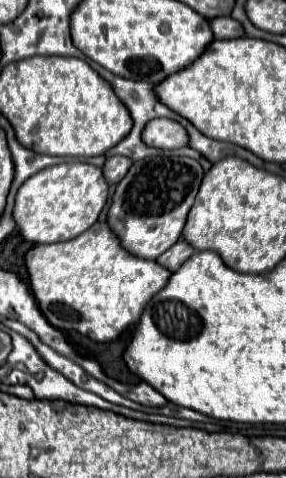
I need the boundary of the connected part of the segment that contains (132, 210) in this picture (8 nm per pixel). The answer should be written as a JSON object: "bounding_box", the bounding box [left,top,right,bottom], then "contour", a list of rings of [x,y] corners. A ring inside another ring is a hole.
{"bounding_box":[108,154,204,260],"contour":[[[150,154],[140,162],[132,162],[130,172],[116,188],[108,210],[108,224],[122,240],[122,246],[130,254],[148,260],[156,260],[164,254],[182,236],[202,176],[204,170],[200,162],[188,156]]]}

